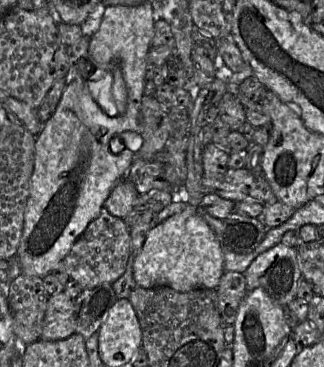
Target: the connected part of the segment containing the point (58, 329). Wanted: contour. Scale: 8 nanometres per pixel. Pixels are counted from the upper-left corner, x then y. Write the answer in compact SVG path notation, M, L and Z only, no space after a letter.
M64 290L50 295L40 339L58 341L67 339L74 333L77 334L75 300Z

